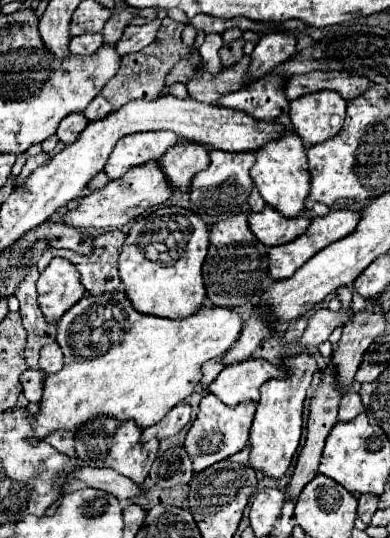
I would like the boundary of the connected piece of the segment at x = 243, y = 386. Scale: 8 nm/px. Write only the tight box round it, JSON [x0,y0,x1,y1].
[207,359,287,407]

